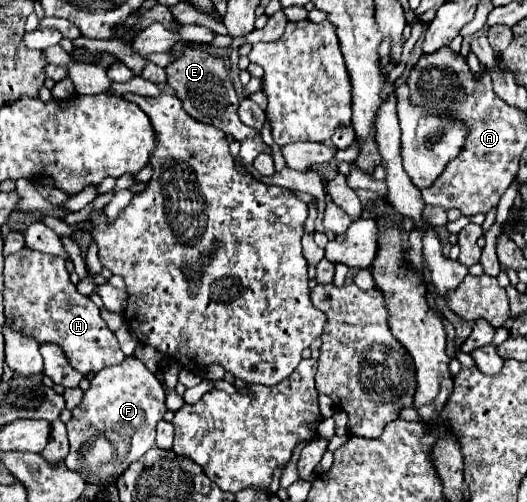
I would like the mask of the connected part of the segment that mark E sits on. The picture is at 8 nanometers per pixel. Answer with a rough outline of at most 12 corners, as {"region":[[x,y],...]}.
{"region":[[189,41],[169,49],[167,83],[201,123],[261,137],[237,113],[223,59]]}

